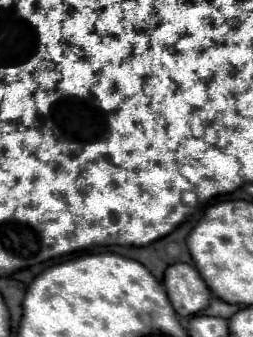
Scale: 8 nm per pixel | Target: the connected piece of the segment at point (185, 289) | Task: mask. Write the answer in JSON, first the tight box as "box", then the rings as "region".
{"box":[162,262,212,316],"region":[[[176,262],[168,266],[162,282],[174,310],[180,316],[194,316],[202,312],[212,298],[208,286],[204,286],[204,280],[192,264]]]}

